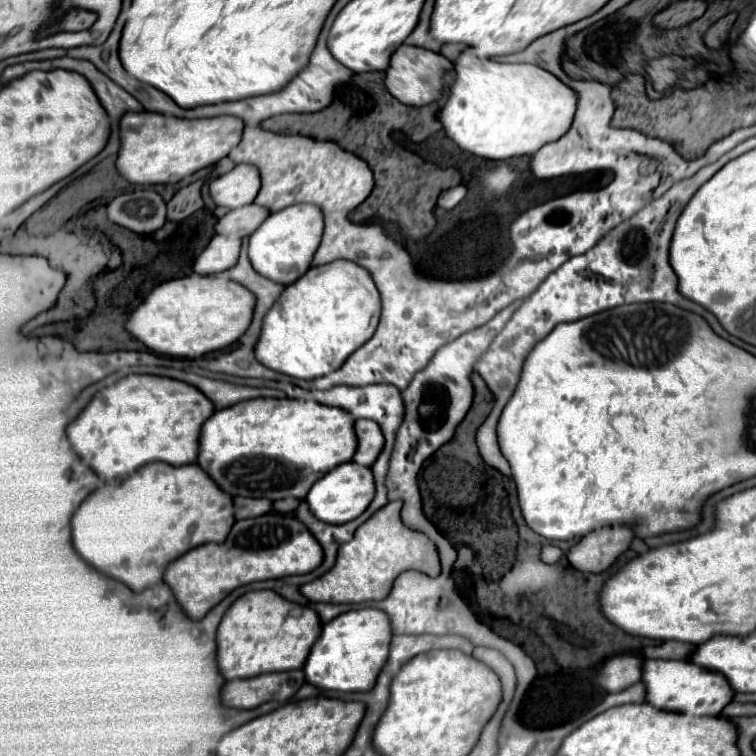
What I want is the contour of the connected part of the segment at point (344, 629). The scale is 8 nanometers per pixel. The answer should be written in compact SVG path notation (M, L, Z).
M366 607L338 615L322 627L318 641L310 649L302 669L306 683L330 691L370 691L386 661L390 637L390 621L384 611Z

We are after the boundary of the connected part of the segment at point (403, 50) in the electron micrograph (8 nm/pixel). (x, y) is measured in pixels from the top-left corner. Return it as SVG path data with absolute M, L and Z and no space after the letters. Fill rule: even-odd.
M400 45L390 57L390 67L386 69L384 83L386 83L386 89L390 91L390 95L394 95L400 103L412 105L412 107L422 107L422 105L428 105L438 99L438 95L444 87L442 77L448 69L452 69L452 63L446 57L442 57L440 53L426 51L420 47ZM438 79L440 79L440 87L438 87Z

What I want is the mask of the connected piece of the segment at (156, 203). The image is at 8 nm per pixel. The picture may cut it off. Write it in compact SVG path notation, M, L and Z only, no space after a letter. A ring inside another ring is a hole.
M134 189L112 199L106 213L112 223L134 233L152 233L166 221L166 203L152 189Z

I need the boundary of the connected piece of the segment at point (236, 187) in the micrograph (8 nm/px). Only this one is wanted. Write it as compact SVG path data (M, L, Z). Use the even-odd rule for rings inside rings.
M236 165L230 173L210 183L210 197L218 207L238 209L250 205L260 191L260 175L254 165Z

